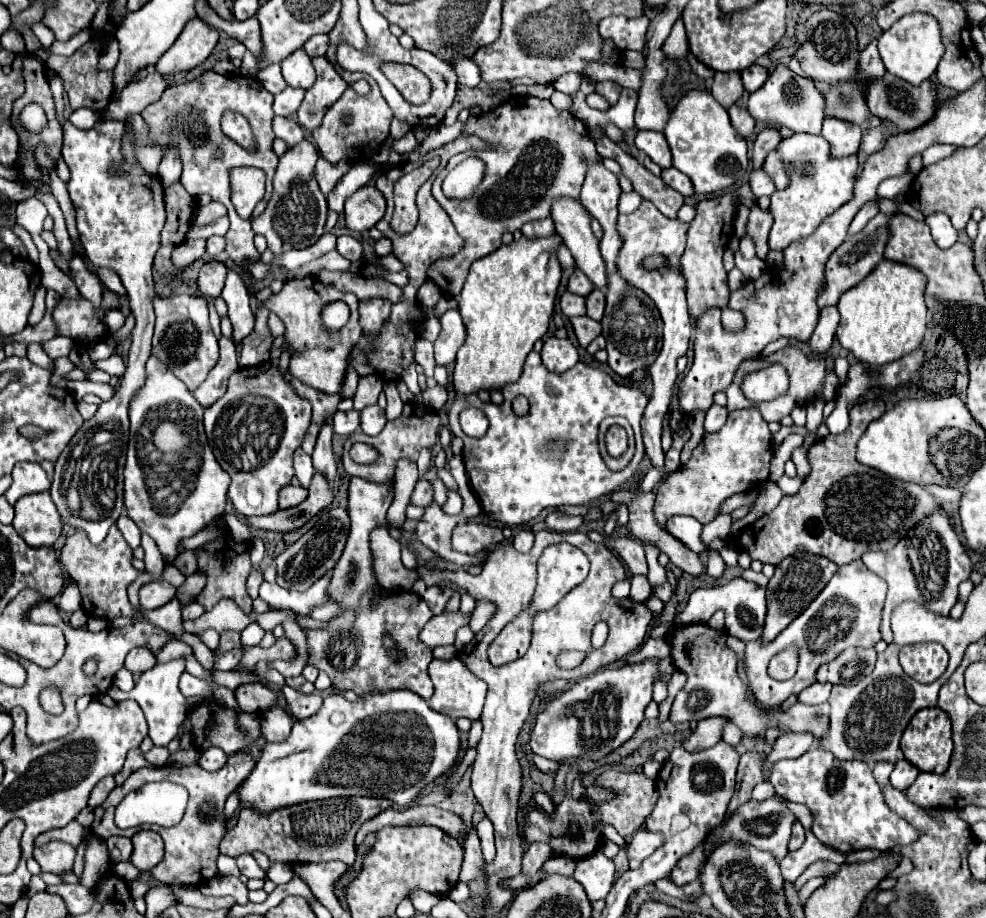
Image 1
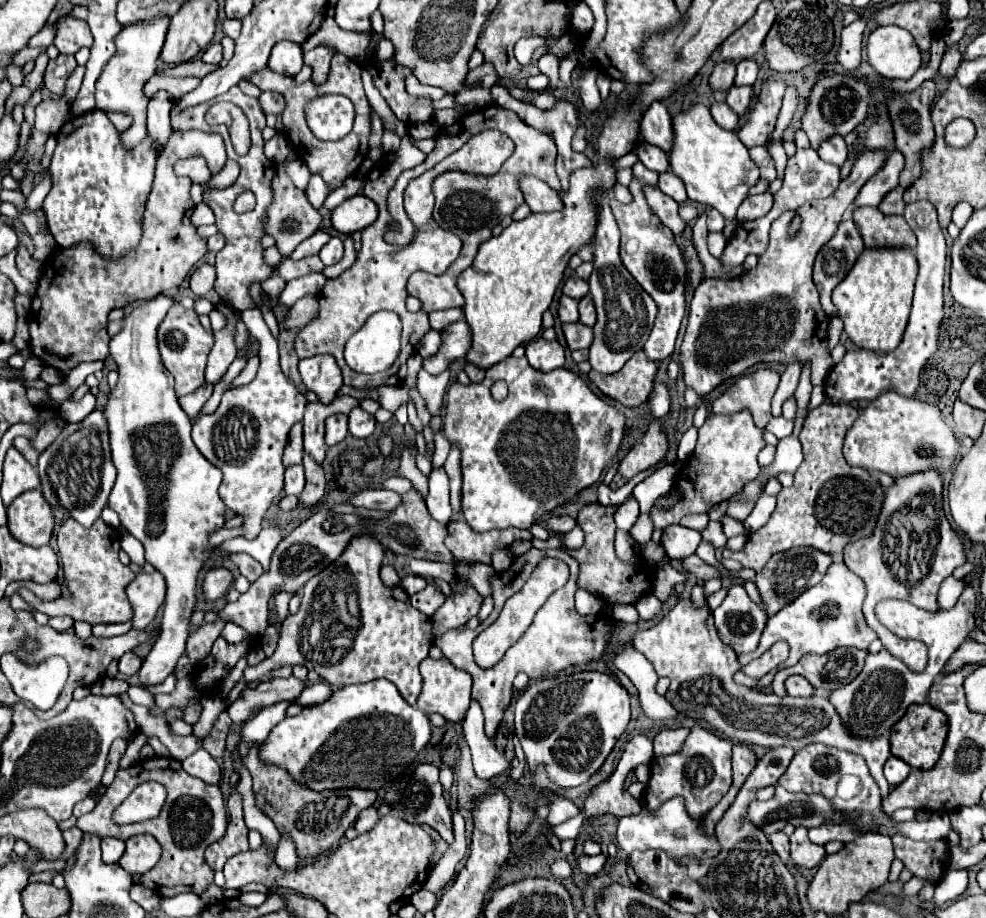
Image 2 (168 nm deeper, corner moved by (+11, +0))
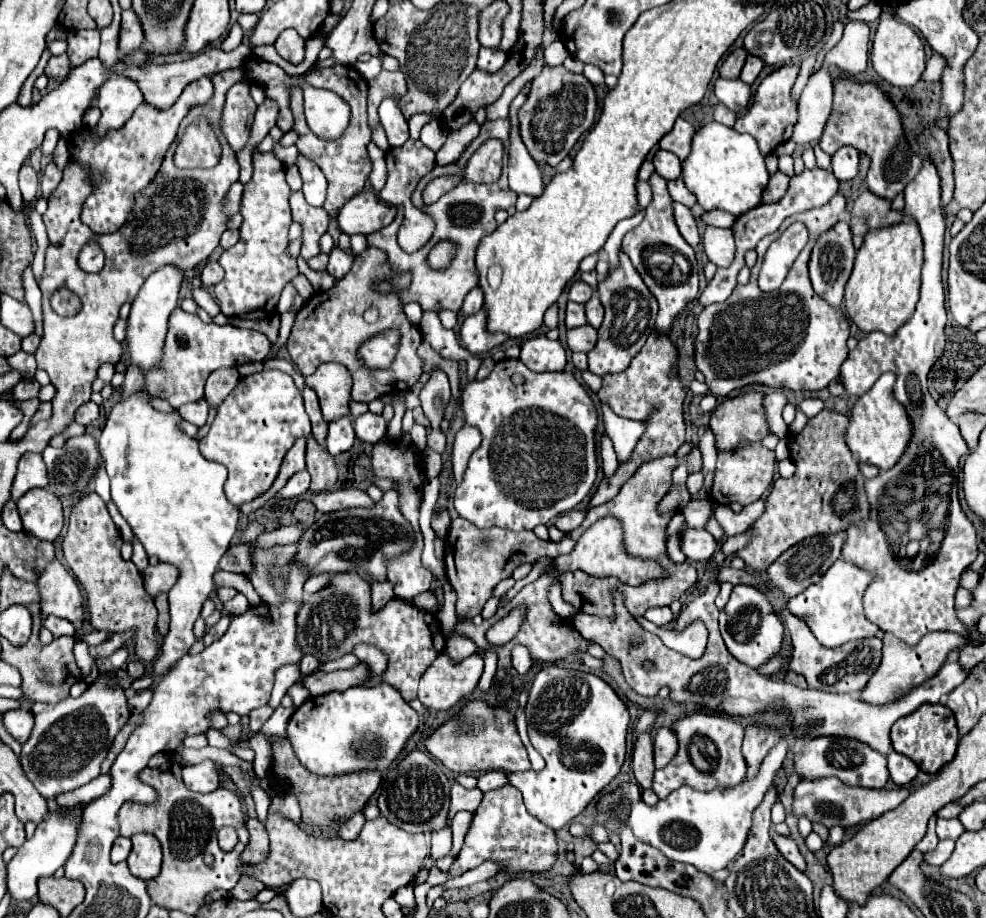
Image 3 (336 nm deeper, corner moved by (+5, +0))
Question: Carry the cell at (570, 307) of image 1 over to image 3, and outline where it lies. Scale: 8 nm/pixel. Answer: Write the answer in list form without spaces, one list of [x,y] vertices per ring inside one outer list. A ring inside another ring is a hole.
[[[567,302],[567,318],[565,318],[565,326],[567,326],[567,328],[577,328],[577,326],[583,326],[583,324],[587,324],[583,304]]]

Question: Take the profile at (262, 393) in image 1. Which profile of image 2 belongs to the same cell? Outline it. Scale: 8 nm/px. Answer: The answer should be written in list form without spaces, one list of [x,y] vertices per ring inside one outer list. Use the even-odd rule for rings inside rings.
[[[245,310],[241,312],[241,320],[261,344],[259,372],[251,384],[229,388],[213,414],[201,414],[193,422],[193,442],[223,472],[219,496],[231,512],[243,516],[243,536],[255,538],[261,532],[261,520],[273,498],[283,490],[283,450],[291,426],[303,420],[305,396],[281,372],[277,340],[271,336],[261,310]]]

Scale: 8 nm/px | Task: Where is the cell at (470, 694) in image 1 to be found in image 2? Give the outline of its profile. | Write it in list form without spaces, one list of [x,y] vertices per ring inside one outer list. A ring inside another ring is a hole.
[[[425,658],[421,662],[421,676],[423,676],[423,690],[417,700],[417,708],[425,714],[441,714],[449,722],[461,722],[471,704],[471,676],[467,672],[457,670],[449,660],[439,658]]]

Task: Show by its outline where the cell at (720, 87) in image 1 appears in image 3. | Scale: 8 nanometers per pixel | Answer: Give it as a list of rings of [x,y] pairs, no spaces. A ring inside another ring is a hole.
[[[735,48],[735,50],[725,58],[725,62],[721,64],[719,74],[721,74],[723,78],[739,78],[741,68],[743,68],[743,64],[745,64],[745,58],[747,58],[747,50],[745,50],[745,48]]]

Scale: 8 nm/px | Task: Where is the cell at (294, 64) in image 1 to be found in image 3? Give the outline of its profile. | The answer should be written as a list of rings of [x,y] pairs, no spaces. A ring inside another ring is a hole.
[[[289,28],[279,34],[279,38],[275,40],[275,48],[285,60],[299,64],[305,54],[305,40],[293,28]]]

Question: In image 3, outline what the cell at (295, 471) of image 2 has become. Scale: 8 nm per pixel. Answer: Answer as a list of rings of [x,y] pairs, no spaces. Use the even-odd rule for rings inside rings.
[[[303,470],[303,472],[297,472],[295,476],[289,478],[289,482],[283,486],[283,490],[277,494],[279,498],[295,498],[295,496],[301,496],[309,490],[309,472]]]

